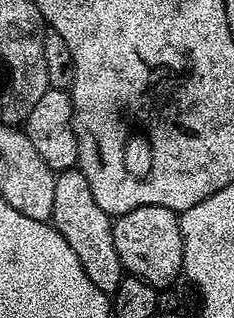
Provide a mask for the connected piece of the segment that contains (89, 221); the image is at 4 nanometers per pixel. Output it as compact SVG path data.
M75 166L57 173L54 177L56 190L52 197L52 227L72 246L72 254L80 258L80 266L84 266L84 274L88 274L88 282L96 286L96 290L113 294L116 286L120 286L124 269L116 254L116 246L112 238L114 225L112 217L100 210L100 202L92 194L92 186L88 186L88 178L81 167Z

